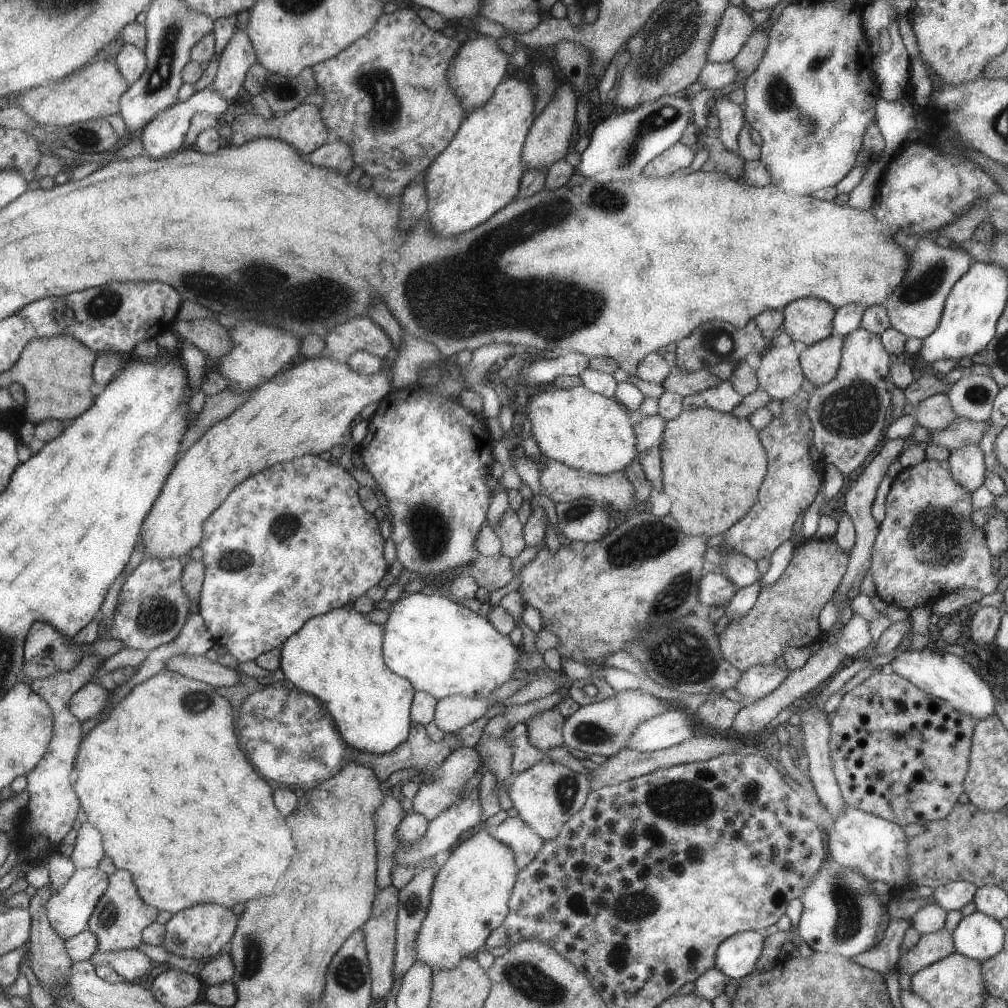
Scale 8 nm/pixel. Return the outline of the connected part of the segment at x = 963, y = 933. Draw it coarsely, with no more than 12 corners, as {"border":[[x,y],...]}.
{"border":[[975,911],[951,932],[954,953],[983,963],[1004,947],[999,922]]}

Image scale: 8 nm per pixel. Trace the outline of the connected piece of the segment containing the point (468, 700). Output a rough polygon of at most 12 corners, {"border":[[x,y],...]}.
{"border":[[505,682],[480,699],[460,693],[441,698],[433,723],[457,733],[521,688]]}

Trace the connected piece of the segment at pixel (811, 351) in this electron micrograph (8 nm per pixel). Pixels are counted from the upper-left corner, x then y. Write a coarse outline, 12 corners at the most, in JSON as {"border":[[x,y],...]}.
{"border":[[830,335],[798,356],[815,387],[840,369],[844,338]]}

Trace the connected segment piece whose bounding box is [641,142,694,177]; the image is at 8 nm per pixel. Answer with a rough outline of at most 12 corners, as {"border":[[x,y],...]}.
{"border":[[677,142],[641,170],[645,177],[684,172],[694,154]]}

